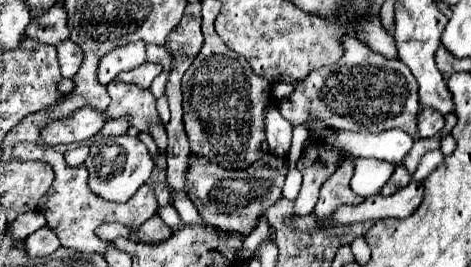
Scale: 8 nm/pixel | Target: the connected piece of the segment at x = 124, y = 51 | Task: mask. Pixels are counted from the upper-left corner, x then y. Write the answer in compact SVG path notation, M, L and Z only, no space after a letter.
M135 42L129 46L121 46L117 50L111 50L99 62L99 70L97 70L99 82L109 84L119 72L145 64L145 46L147 46L145 42Z

